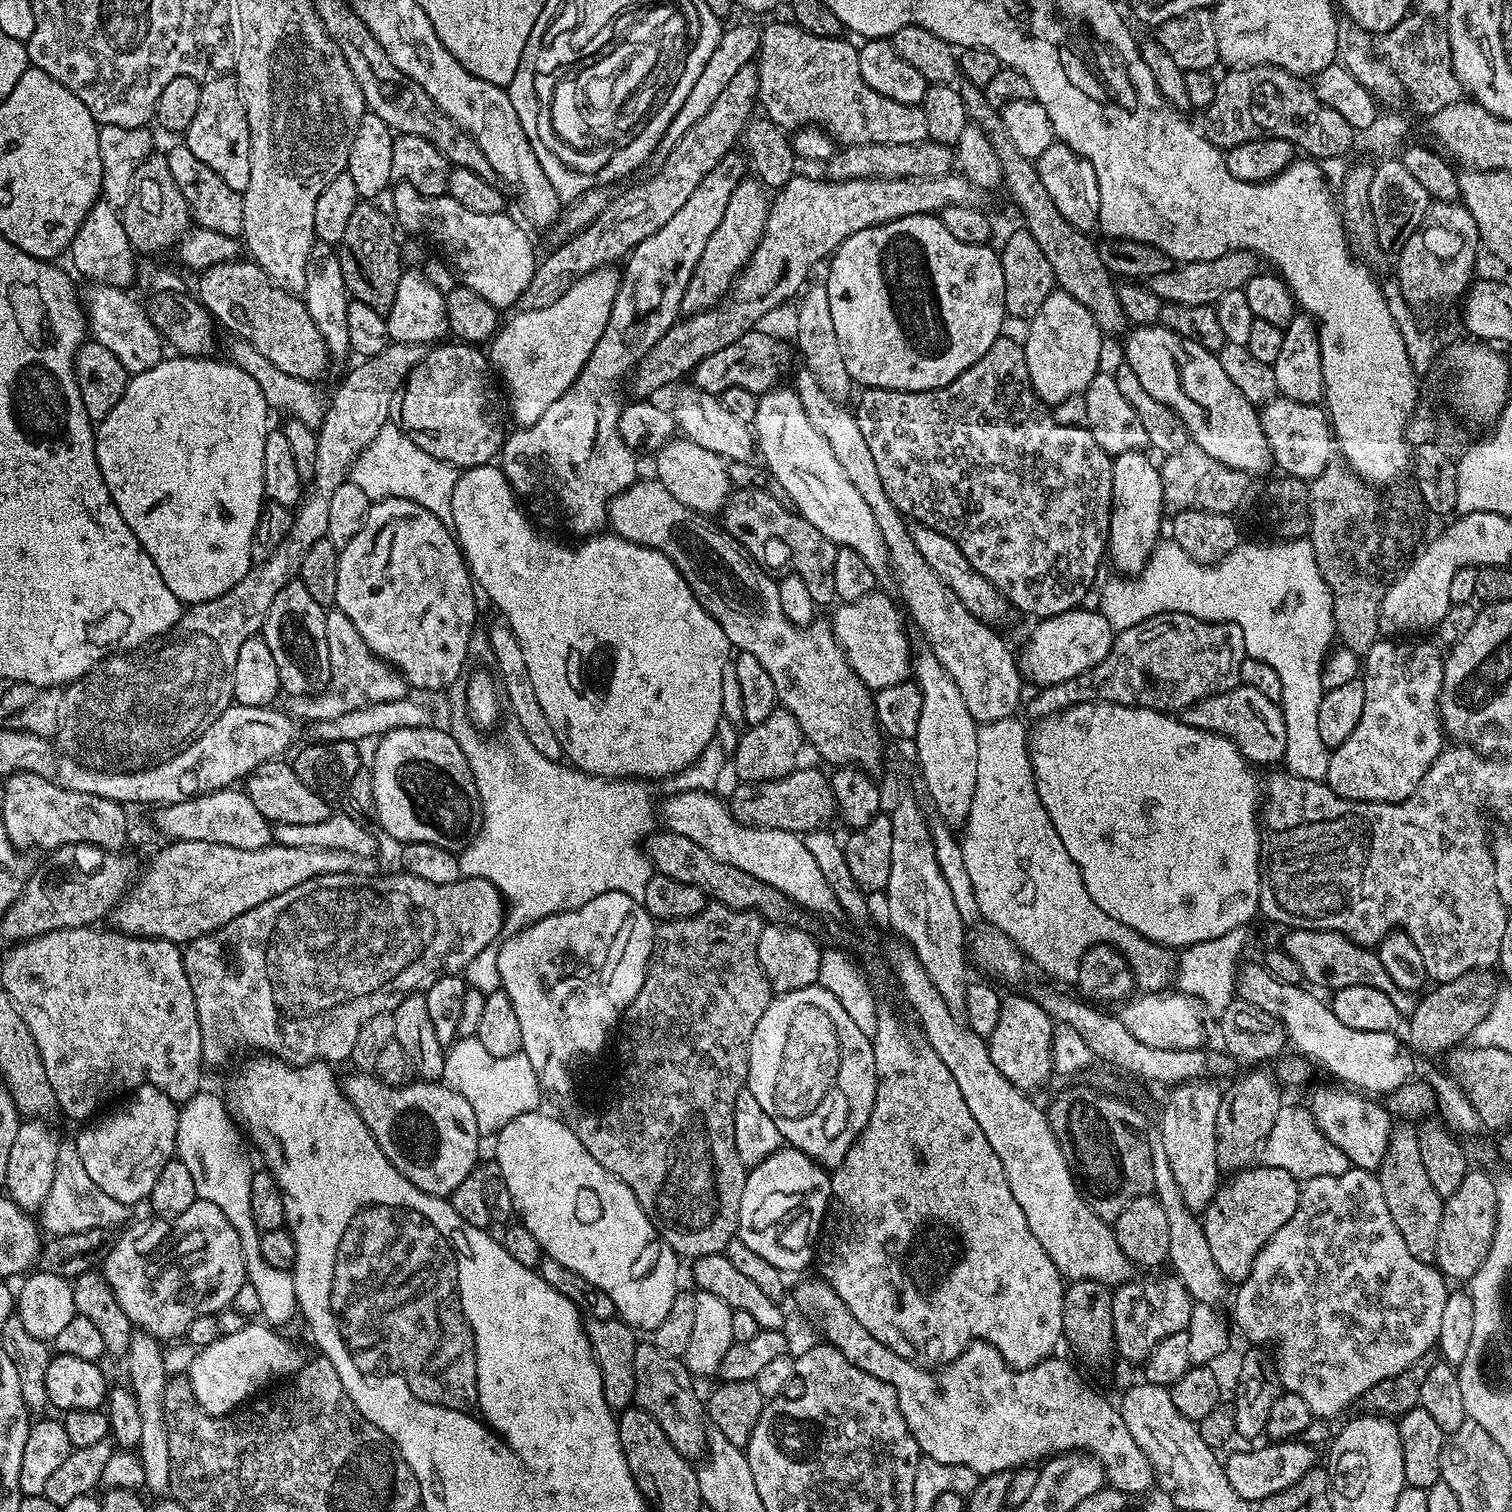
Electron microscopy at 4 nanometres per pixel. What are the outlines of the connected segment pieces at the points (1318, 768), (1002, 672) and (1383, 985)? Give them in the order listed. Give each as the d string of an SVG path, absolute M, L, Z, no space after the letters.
M1170 538L1161 539L1151 558L1144 563L1144 569L1135 578L1116 578L1120 580L1105 582L1104 589L1100 592L1098 611L1116 632L1126 630L1130 626L1138 626L1138 622L1146 622L1146 618L1154 618L1167 612L1181 612L1194 618L1242 626L1245 653L1266 662L1266 666L1274 666L1274 670L1278 670L1278 679L1282 681L1282 694L1278 703L1284 709L1286 722L1283 767L1298 778L1324 782L1328 779L1330 750L1318 735L1318 706L1322 706L1326 691L1322 686L1320 671L1324 665L1324 657L1329 655L1331 648L1328 647L1331 646L1332 640L1334 644L1336 631L1332 613L1332 592L1318 570L1311 540L1301 538L1275 543L1241 542L1229 556L1220 560L1220 563L1199 564L1197 560L1190 558L1190 554L1186 554L1186 550L1182 550L1182 546L1178 546L1178 542Z
M801 367L800 373L796 376L796 381L794 381L794 387L798 398L802 398L802 410L806 410L806 418L810 418L810 423L813 424L814 430L818 430L818 434L822 434L822 438L826 438L826 442L830 445L830 450L834 450L834 458L838 458L838 462L842 466L842 470L846 470L846 478L850 478L850 482L854 482L855 488L858 489L858 494L862 494L863 500L866 502L866 506L870 506L870 511L874 513L874 522L878 522L878 528L882 530L882 536L886 542L886 550L888 551L888 562L890 565L891 575L894 577L896 575L896 584L900 587L899 599L902 601L904 599L903 607L906 609L908 607L907 615L910 617L912 615L912 620L914 623L920 627L920 632L924 635L924 640L926 643L927 651L934 654L934 658L938 658L938 662L942 662L942 666L946 670L946 674L950 674L950 678L954 678L954 686L958 686L958 690L962 690L962 699L966 702L966 710L970 710L970 714L976 719L977 725L989 724L990 722L998 722L1002 718L1013 715L1017 710L1016 707L1020 704L1020 683L1022 683L1022 677L1020 674L1020 666L1017 657L1014 652L1008 649L1008 644L995 632L995 627L992 627L989 623L981 622L977 620L974 614L970 614L970 610L966 610L966 606L958 598L958 594L954 594L954 590L950 590L950 586L946 586L946 582L942 582L942 578L938 578L938 574L934 574L934 570L930 570L930 566L927 565L926 560L922 558L922 554L918 554L918 546L914 546L914 538L910 531L909 525L906 523L905 517L899 512L899 510L894 506L894 502L890 502L890 498L886 494L886 490L882 486L882 478L878 478L878 466L874 466L874 457L870 455L870 450L866 447L866 438L862 435L862 429L858 427L858 422L856 421L856 413L851 407L845 406L843 403L835 401L834 398L830 398L828 394L822 387L818 386L818 381L815 375L810 372L808 368Z
M1294 928L1283 933L1282 947L1298 966L1302 966L1305 981L1313 989L1328 988L1335 990L1346 986L1374 986L1374 990L1382 990L1401 1014L1411 1014L1416 1009L1417 997L1411 992L1404 992L1394 986L1390 974L1386 974L1386 966L1382 966L1379 955L1373 949L1363 948L1346 938L1340 932L1327 932L1313 928Z

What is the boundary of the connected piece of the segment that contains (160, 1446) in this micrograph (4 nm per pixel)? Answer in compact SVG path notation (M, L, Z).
M136 1330L132 1333L132 1341L128 1347L126 1363L128 1363L128 1380L134 1398L138 1402L138 1414L142 1414L142 1438L138 1455L144 1470L144 1488L147 1491L164 1494L169 1491L170 1482L170 1442L168 1427L164 1421L164 1391L170 1379L170 1373L164 1369L164 1352L161 1341L150 1333Z

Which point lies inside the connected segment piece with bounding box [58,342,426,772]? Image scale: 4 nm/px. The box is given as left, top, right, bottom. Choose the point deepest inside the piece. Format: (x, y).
(132, 710)

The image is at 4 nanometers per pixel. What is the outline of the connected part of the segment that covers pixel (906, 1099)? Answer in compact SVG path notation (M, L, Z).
M880 1002L877 1003L877 1008L878 1030L870 1037L872 1049L874 1050L874 1070L876 1071L874 1110L870 1114L870 1122L866 1122L862 1134L850 1146L846 1158L831 1173L832 1199L828 1206L828 1214L824 1217L822 1231L818 1237L818 1264L820 1260L819 1275L825 1282L831 1284L832 1289L838 1294L838 1298L842 1298L842 1302L846 1302L850 1314L854 1314L854 1318L858 1318L858 1322L862 1322L862 1326L866 1326L866 1330L870 1330L870 1334L874 1334L874 1338L878 1338L878 1342L882 1342L887 1348L894 1350L894 1354L906 1358L911 1364L932 1370L937 1366L943 1366L952 1360L958 1359L962 1351L962 1346L971 1344L973 1340L986 1340L999 1350L1002 1354L1002 1358L1008 1363L1010 1368L1017 1370L1021 1368L1033 1368L1035 1364L1049 1359L1049 1357L1055 1353L1052 1351L1055 1350L1056 1343L1061 1343L1064 1335L1062 1306L1064 1305L1065 1281L1062 1279L1060 1271L1054 1266L1054 1262L1050 1262L1046 1250L1042 1250L1038 1238L1034 1238L1034 1234L1026 1222L1026 1214L1022 1214L1022 1206L1018 1206L1018 1202L1014 1202L1014 1194L1010 1194L1010 1182L1006 1182L1006 1170L1002 1166L1002 1162L998 1162L998 1154L994 1154L994 1146L990 1146L990 1142L986 1142L986 1134L982 1134L982 1126L978 1126L978 1122L974 1122L974 1114L970 1114L970 1106L966 1106L966 1098L962 1098L962 1090L958 1090L958 1082L954 1082L954 1074L950 1074L950 1070L946 1070L946 1062L942 1062L942 1058L938 1058L938 1054L934 1054L934 1050L929 1048L927 1043L921 1042L919 1039L916 1041L915 1038L908 1033L908 1028L904 1025L903 1018L900 1017L890 1005Z

